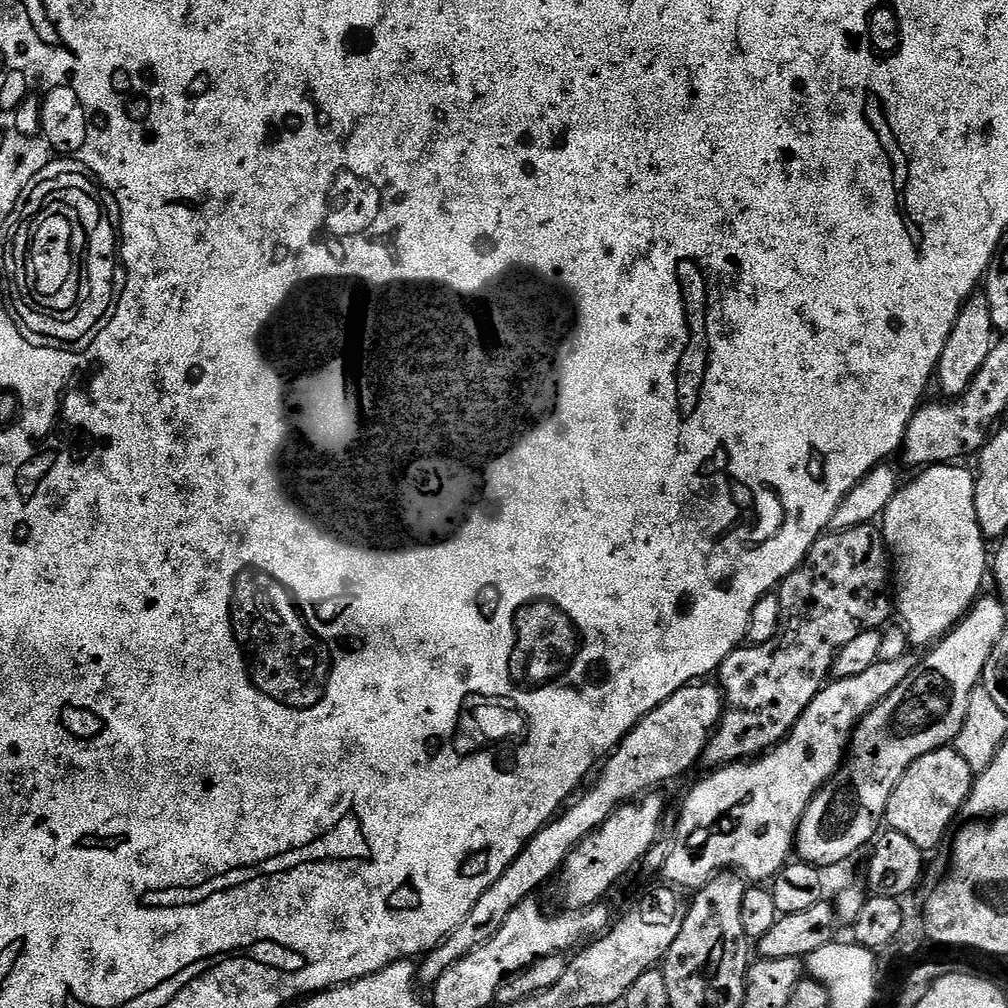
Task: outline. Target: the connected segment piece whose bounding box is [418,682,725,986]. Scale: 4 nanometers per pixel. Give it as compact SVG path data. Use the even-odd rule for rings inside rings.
M697 682L687 684L678 690L662 706L650 710L650 714L642 717L634 727L625 734L624 739L612 749L610 755L603 761L599 769L600 777L591 781L592 789L584 797L573 799L555 818L548 821L544 827L530 838L530 842L502 870L502 878L474 902L474 910L466 914L462 926L454 930L439 946L432 949L419 961L418 980L421 985L431 986L454 966L466 954L475 948L481 948L498 930L502 930L502 922L514 914L514 910L522 902L533 899L536 891L555 877L563 868L566 858L584 841L591 832L599 830L606 818L614 814L624 804L630 804L641 796L647 796L660 790L663 784L684 776L692 767L701 761L704 747L708 744L712 733L716 731L721 716L724 714L724 698L715 683Z

